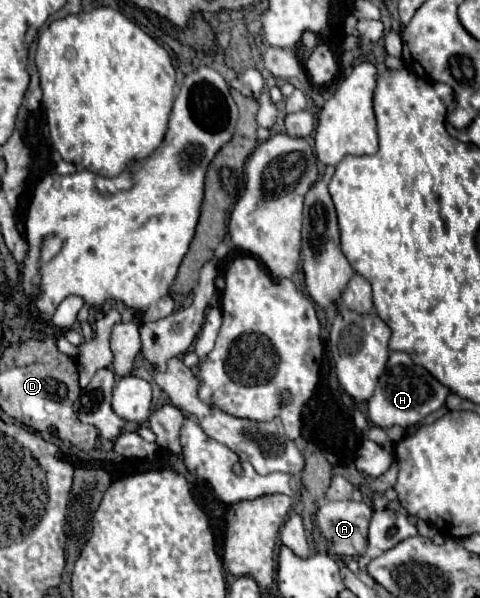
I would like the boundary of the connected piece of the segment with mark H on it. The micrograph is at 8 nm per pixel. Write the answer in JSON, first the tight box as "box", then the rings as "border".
{"box":[367,351,449,427],"border":[[[391,351],[389,353],[389,361],[387,367],[383,371],[383,375],[377,381],[377,389],[373,393],[373,397],[369,399],[369,407],[367,407],[367,417],[373,425],[377,427],[391,427],[391,425],[399,425],[399,427],[409,427],[409,425],[417,425],[421,423],[427,415],[435,413],[437,409],[441,409],[441,405],[445,403],[445,397],[449,395],[449,389],[443,387],[429,371],[425,371],[421,365],[413,363],[413,359],[407,353],[399,353],[399,351]]]}

